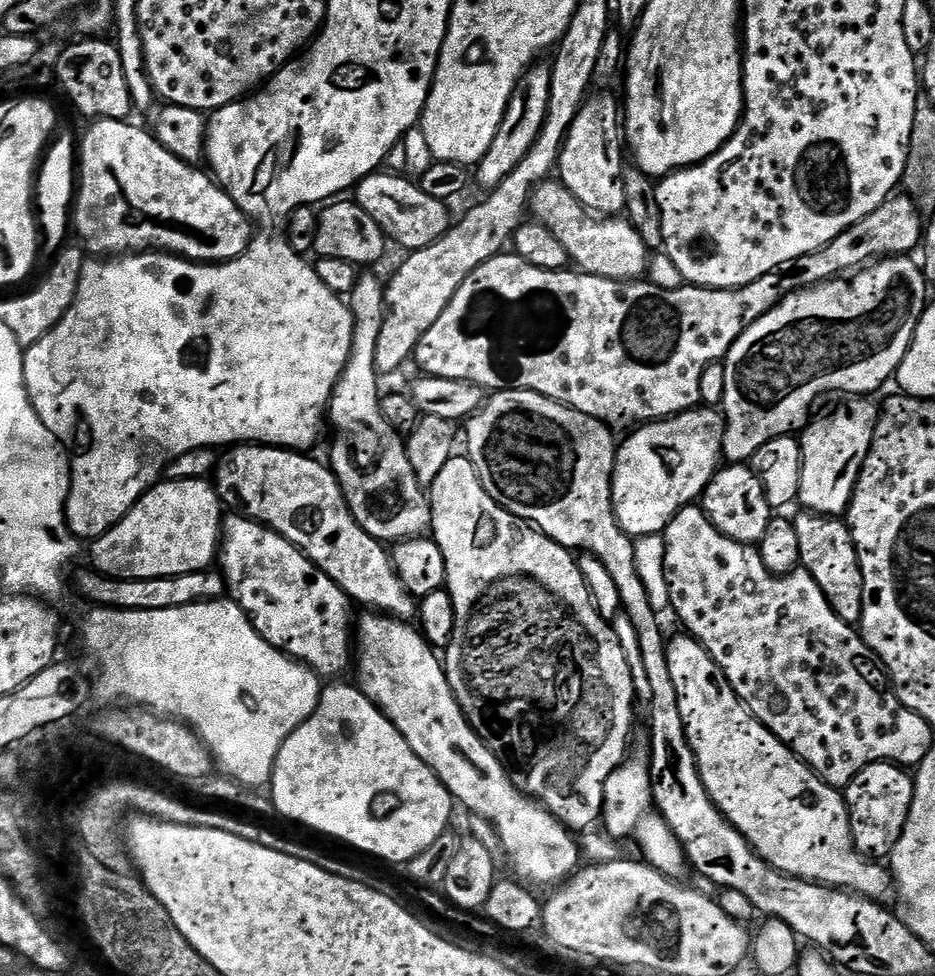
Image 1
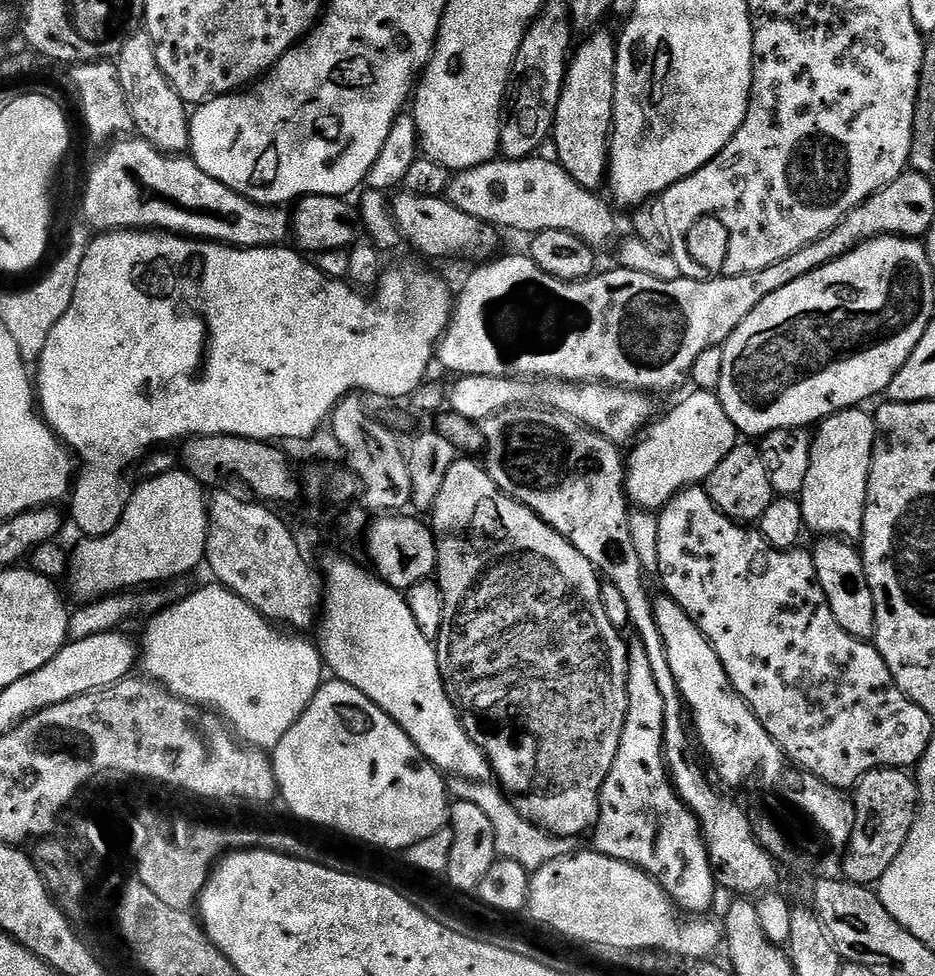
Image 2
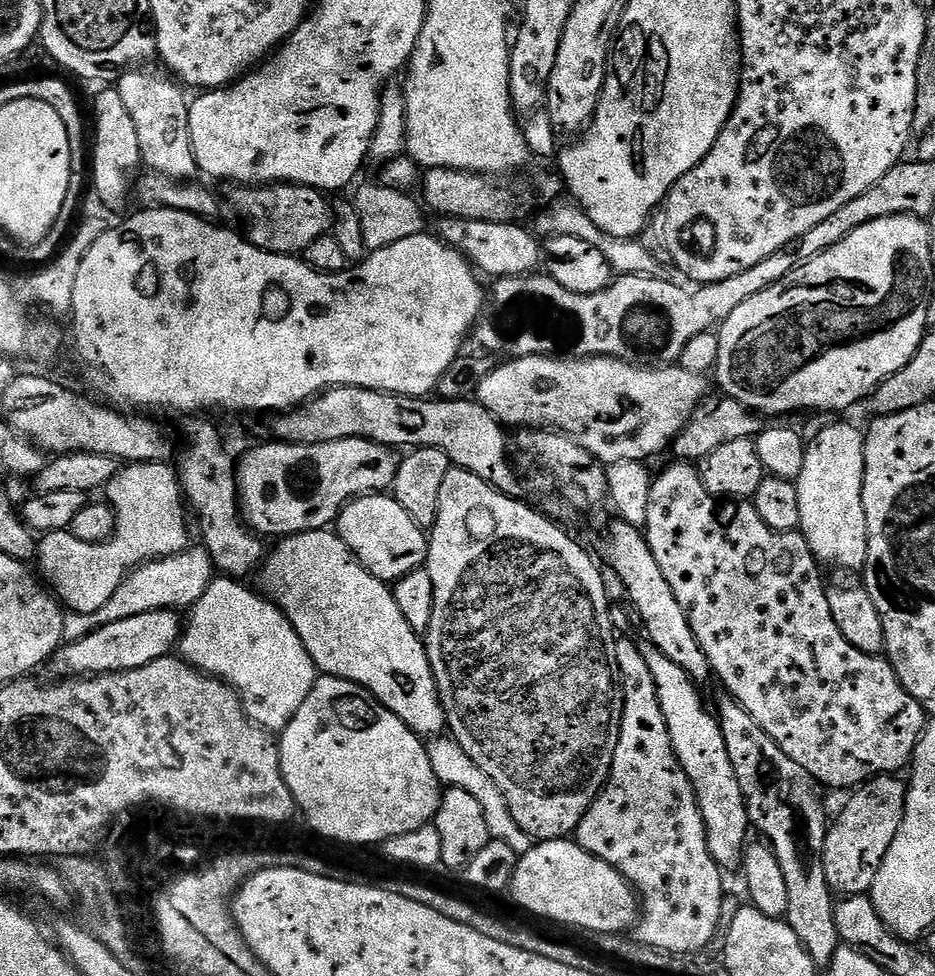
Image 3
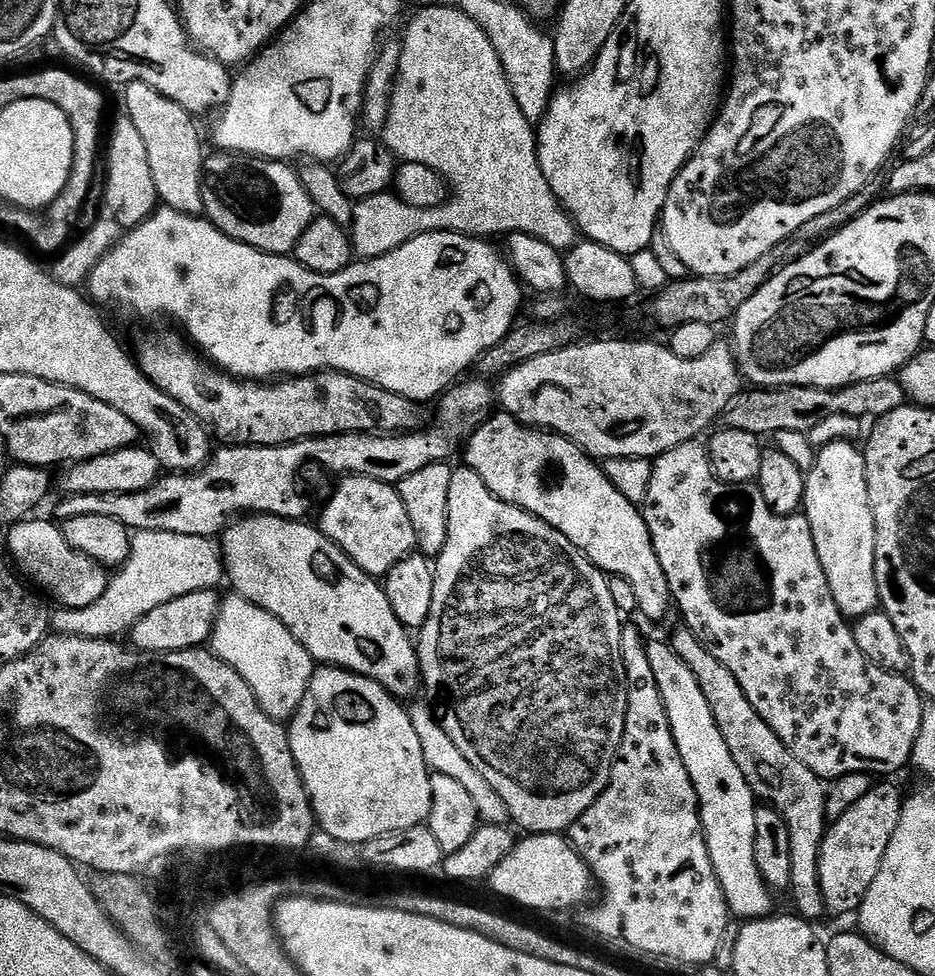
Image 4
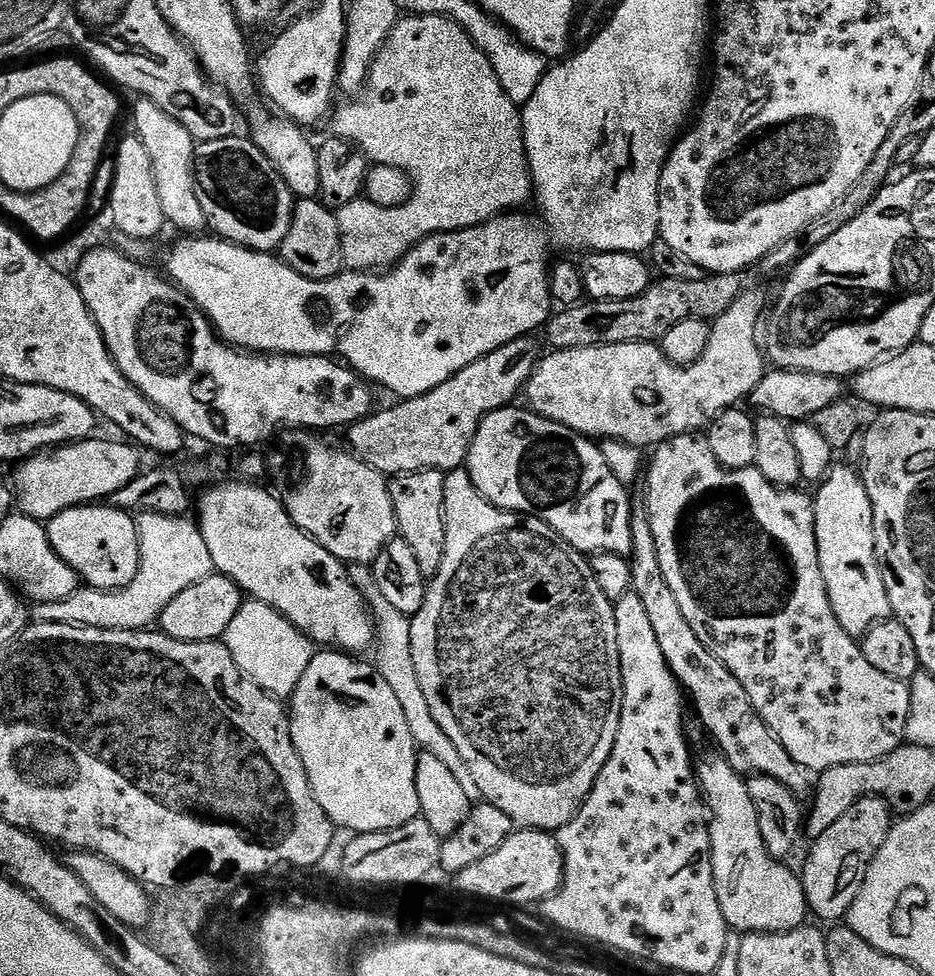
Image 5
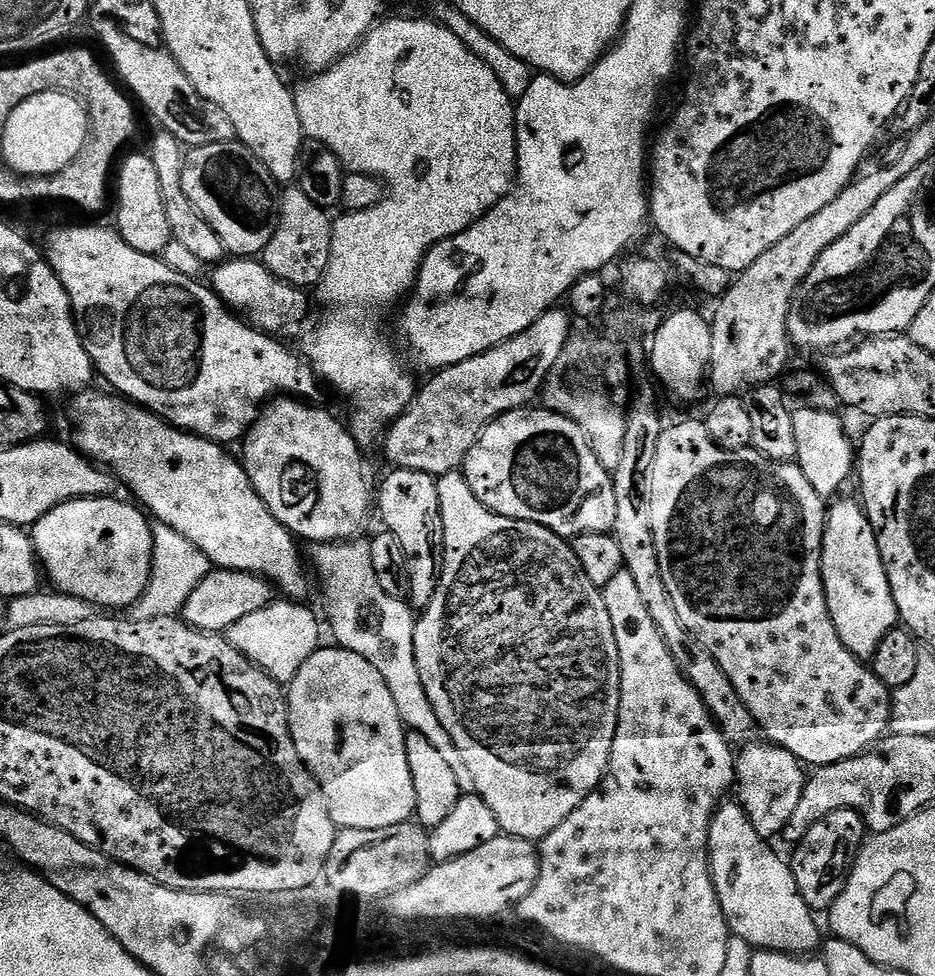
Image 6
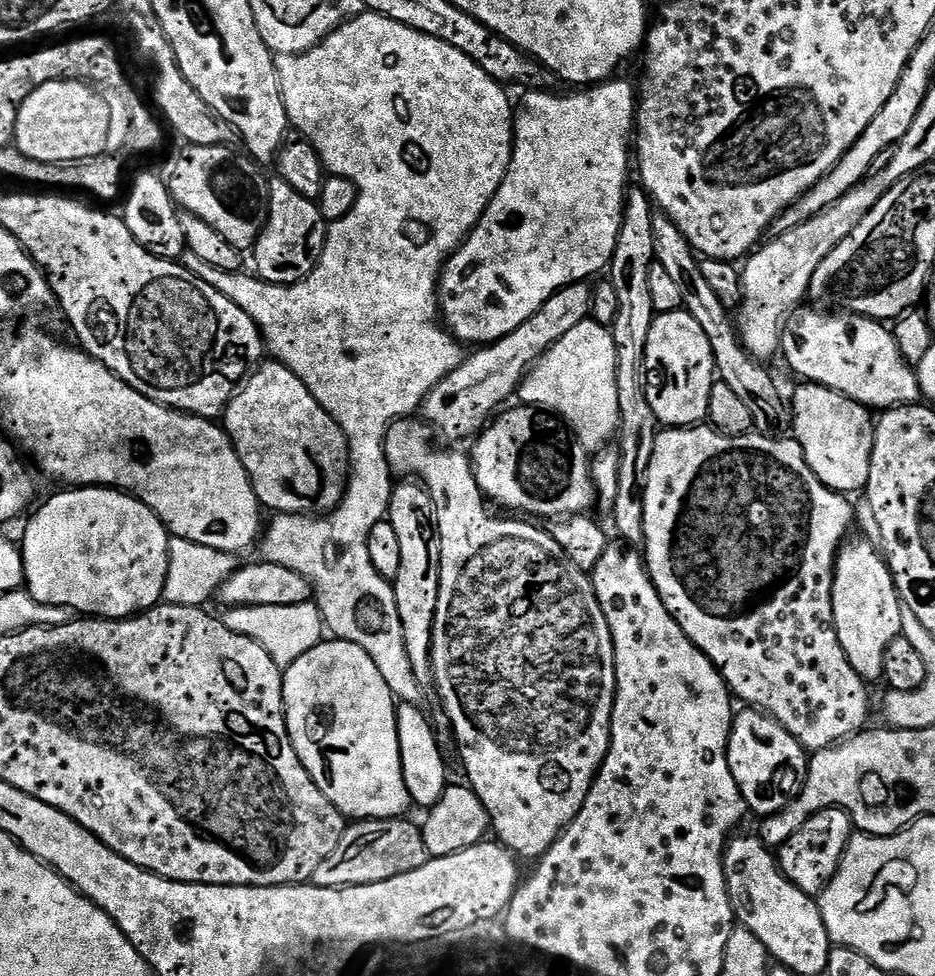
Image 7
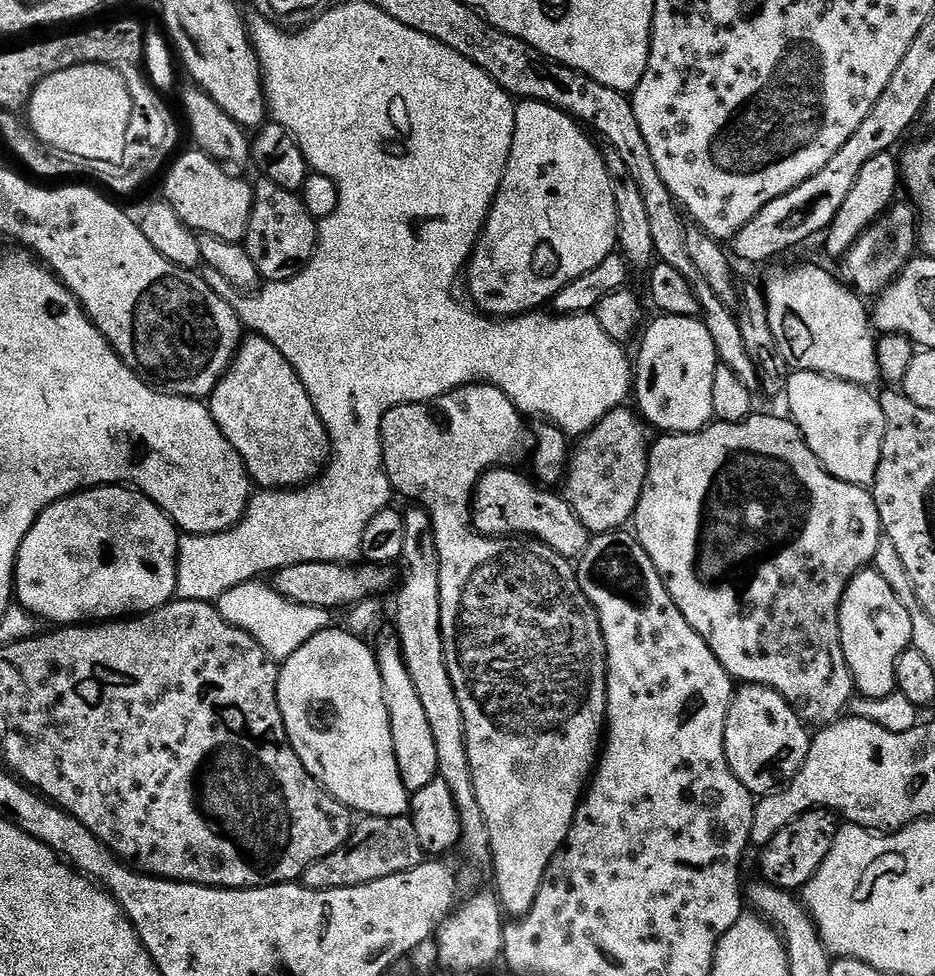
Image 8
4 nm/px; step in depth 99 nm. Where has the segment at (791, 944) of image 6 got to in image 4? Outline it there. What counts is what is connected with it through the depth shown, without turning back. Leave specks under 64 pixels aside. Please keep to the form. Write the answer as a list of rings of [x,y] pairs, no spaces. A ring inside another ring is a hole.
[[[649,639],[644,649],[666,710],[670,734],[700,803],[700,821],[710,850],[710,862],[722,886],[729,913],[733,917],[741,916],[739,919],[744,922],[771,916],[774,892],[760,879],[754,858],[754,818],[758,798],[735,765],[726,747],[726,738],[722,738],[722,730],[718,730],[718,722],[714,722],[714,714],[710,714],[710,702],[706,702],[702,686],[698,686],[698,678],[694,678],[686,662],[674,654],[667,639]]]

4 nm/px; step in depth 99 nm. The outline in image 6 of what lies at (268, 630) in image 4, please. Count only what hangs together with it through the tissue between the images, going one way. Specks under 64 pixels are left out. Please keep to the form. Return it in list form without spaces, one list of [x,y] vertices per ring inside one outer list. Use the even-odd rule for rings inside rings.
[[[273,602],[254,614],[246,614],[242,622],[229,628],[226,635],[234,647],[250,658],[275,680],[291,682],[298,670],[321,647],[320,620],[304,602]]]

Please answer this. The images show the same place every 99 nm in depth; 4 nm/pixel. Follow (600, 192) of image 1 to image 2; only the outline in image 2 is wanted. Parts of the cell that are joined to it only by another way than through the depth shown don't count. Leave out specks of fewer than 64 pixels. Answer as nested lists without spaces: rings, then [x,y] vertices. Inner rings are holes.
[[[597,30],[587,38],[575,45],[574,51],[571,53],[570,59],[567,62],[567,72],[564,78],[564,88],[561,90],[561,100],[558,102],[556,121],[551,130],[551,139],[556,139],[556,153],[555,159],[566,170],[566,174],[570,174],[570,178],[574,178],[574,182],[578,182],[578,186],[583,188],[591,188],[593,190],[599,189],[599,184],[605,183],[608,174],[608,146],[612,139],[612,111],[614,110],[614,94],[616,93],[616,41],[614,36],[610,33],[604,32],[605,30]]]

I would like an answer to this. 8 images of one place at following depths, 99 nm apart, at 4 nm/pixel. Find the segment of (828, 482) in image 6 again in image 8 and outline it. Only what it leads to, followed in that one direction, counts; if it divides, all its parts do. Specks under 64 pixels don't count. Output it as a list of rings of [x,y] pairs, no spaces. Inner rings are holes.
[[[793,371],[787,377],[786,388],[787,384],[791,419],[800,427],[804,441],[808,443],[818,462],[834,478],[847,484],[856,484],[860,488],[868,488],[876,480],[878,462],[882,458],[882,442],[886,434],[886,414],[880,405],[880,396],[860,384],[851,384],[817,372]]]

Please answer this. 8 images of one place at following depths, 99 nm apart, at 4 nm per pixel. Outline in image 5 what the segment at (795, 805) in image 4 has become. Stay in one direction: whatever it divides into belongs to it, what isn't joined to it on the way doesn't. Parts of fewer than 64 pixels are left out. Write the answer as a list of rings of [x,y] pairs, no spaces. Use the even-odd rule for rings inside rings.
[[[640,490],[633,491],[632,501],[632,591],[638,598],[642,598],[642,607],[646,609],[650,627],[658,637],[658,646],[676,675],[677,682],[684,689],[687,697],[696,706],[700,720],[704,723],[715,747],[730,762],[735,772],[753,776],[769,776],[782,782],[792,792],[804,794],[809,791],[810,780],[802,771],[800,764],[786,754],[786,746],[778,742],[778,738],[762,722],[758,710],[754,710],[754,702],[750,702],[742,682],[718,662],[718,658],[694,634],[690,622],[682,614],[682,606],[678,606],[678,598],[666,586],[666,578],[662,574],[662,562],[658,562],[658,542],[654,542],[654,530],[650,526],[650,510],[648,509],[648,493]]]

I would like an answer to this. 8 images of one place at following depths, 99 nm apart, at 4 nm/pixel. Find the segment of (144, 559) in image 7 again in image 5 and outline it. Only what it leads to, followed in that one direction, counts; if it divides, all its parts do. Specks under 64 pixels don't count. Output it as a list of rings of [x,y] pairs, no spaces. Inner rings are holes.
[[[113,506],[67,508],[47,521],[46,527],[54,550],[87,587],[113,592],[134,582],[140,565],[140,532],[127,511]]]

